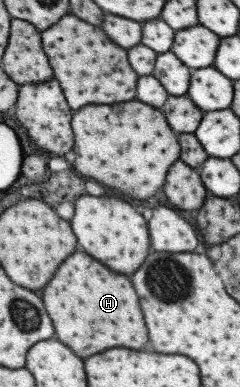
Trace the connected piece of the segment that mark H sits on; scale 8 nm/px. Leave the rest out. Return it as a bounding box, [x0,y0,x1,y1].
[41,252,147,358]

